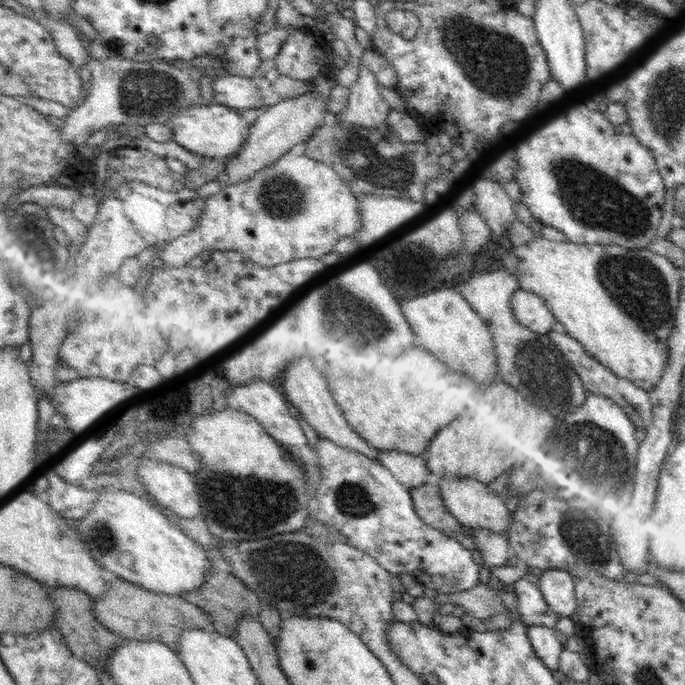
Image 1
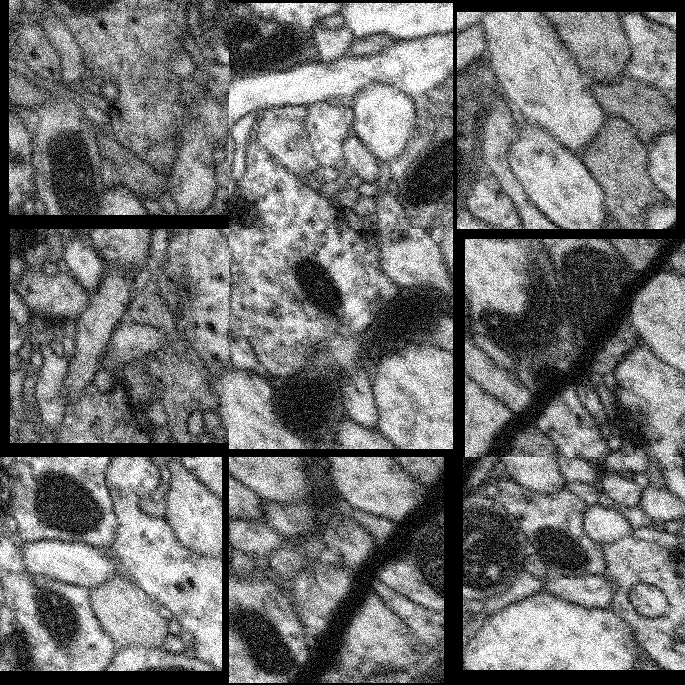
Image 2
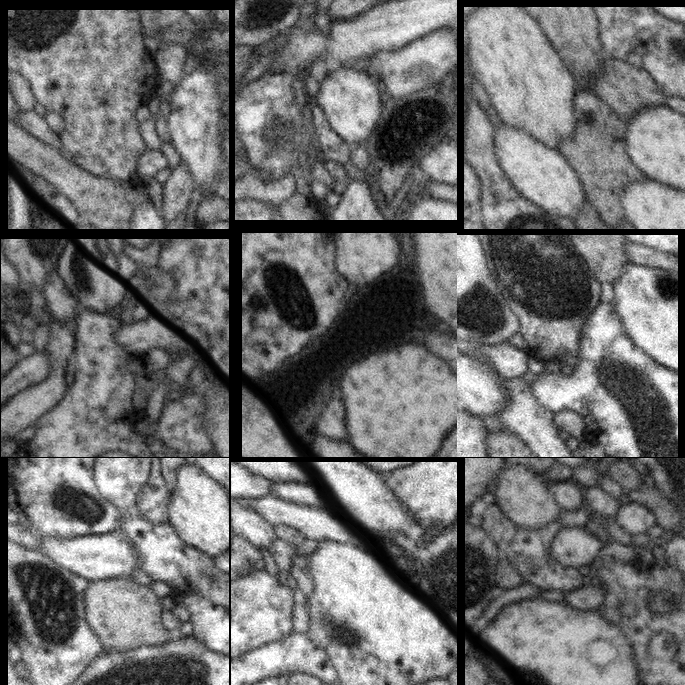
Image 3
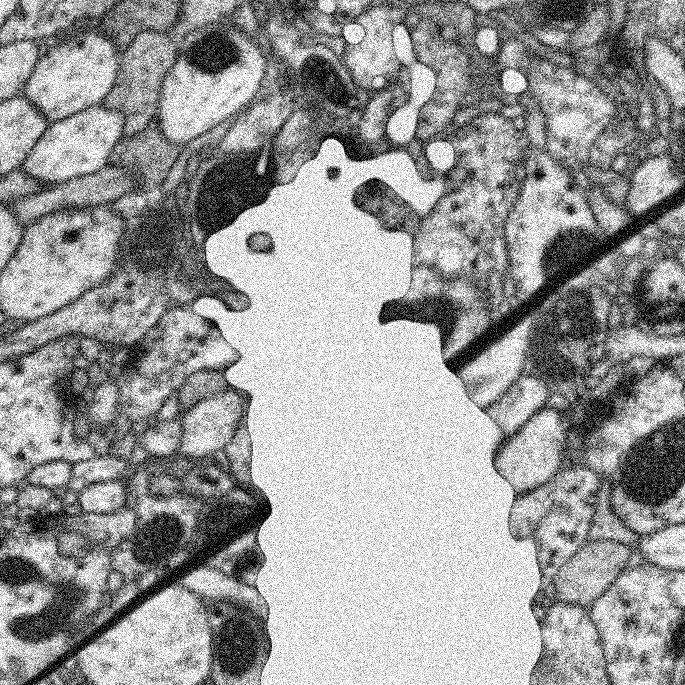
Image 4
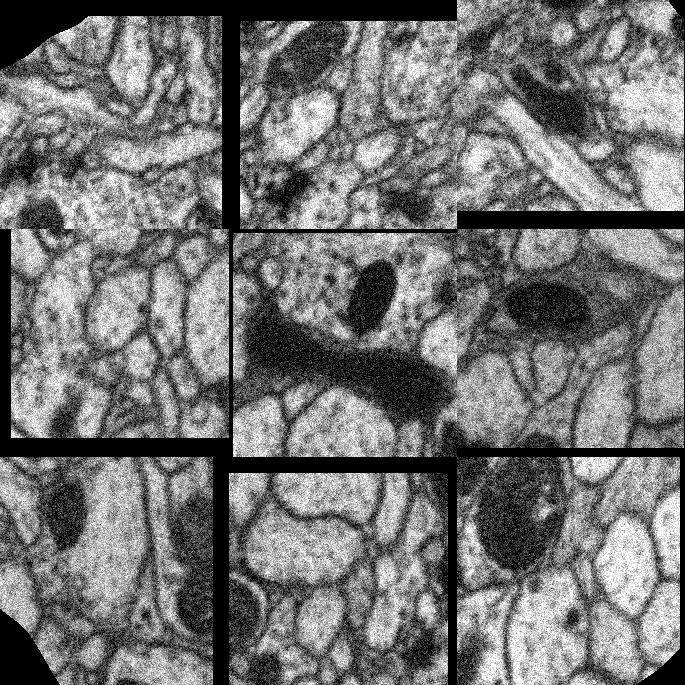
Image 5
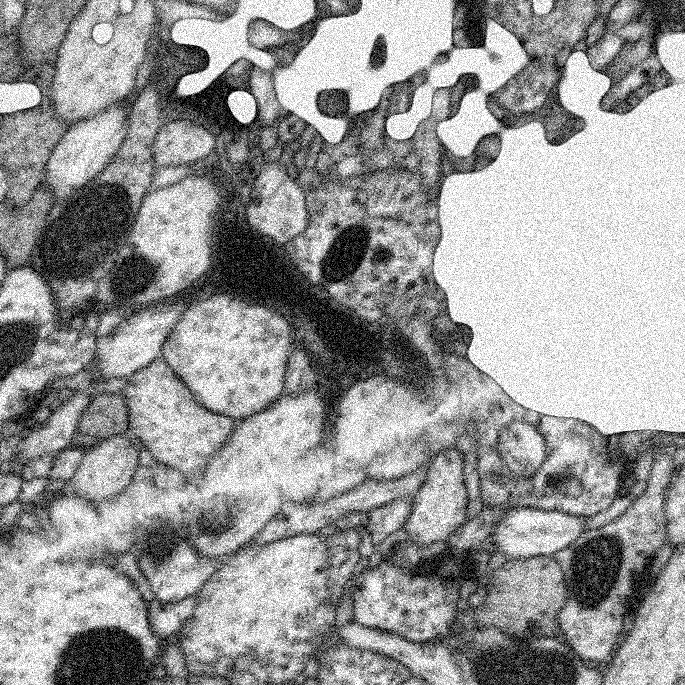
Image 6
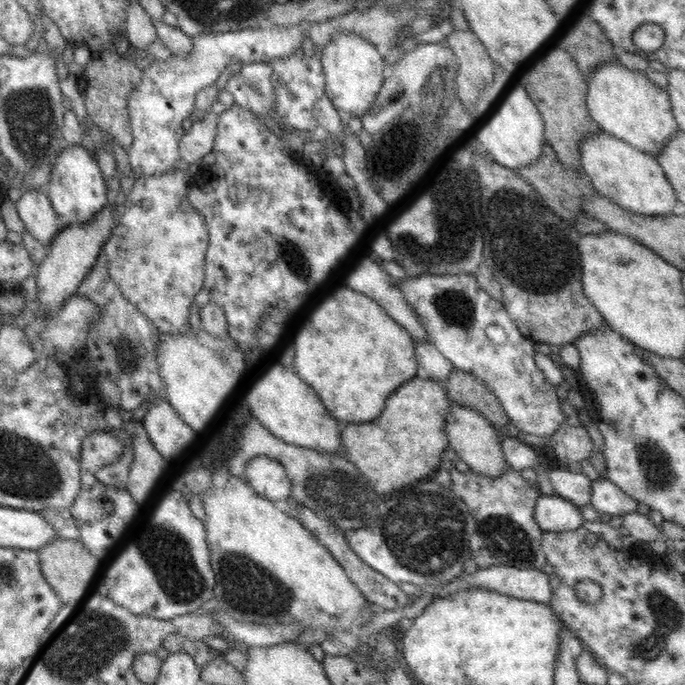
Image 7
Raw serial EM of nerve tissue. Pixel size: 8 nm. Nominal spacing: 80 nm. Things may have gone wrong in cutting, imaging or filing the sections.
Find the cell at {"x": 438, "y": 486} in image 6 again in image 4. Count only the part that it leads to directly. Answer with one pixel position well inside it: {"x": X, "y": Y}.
{"x": 530, "y": 460}

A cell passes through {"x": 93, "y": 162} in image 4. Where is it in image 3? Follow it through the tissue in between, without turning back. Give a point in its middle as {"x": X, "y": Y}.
{"x": 674, "y": 220}

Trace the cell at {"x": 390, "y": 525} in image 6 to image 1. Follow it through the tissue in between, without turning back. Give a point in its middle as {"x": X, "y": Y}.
{"x": 492, "y": 202}

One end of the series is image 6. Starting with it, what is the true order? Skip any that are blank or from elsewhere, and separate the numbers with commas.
6, 3, 5, 2, 7, 1, 4

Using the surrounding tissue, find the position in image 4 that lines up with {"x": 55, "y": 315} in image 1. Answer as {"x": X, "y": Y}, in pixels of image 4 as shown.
{"x": 464, "y": 29}

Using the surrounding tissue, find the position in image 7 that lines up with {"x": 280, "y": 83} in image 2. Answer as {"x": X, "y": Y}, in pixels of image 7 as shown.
{"x": 257, "y": 42}

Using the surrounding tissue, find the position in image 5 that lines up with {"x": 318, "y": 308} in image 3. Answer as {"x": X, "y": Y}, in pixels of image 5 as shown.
{"x": 375, "y": 331}

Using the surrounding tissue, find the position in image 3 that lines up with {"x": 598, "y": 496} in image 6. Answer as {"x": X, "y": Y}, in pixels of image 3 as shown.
{"x": 45, "y": 524}

